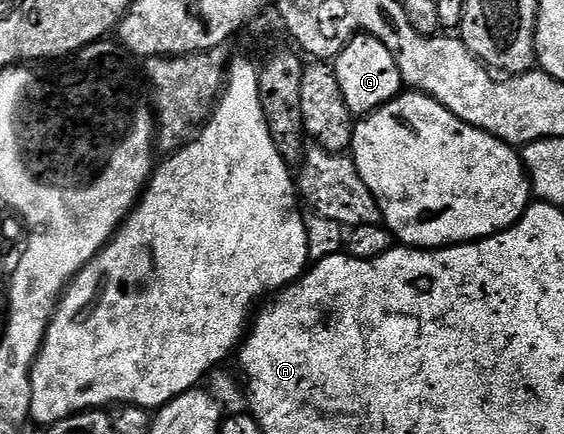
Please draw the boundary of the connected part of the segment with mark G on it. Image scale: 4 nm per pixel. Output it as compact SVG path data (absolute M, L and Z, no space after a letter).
M359 34L350 39L342 53L332 64L336 74L336 82L340 82L340 94L344 94L344 102L351 114L365 118L377 108L382 108L402 95L404 85L402 75L396 66L396 58L375 36Z

